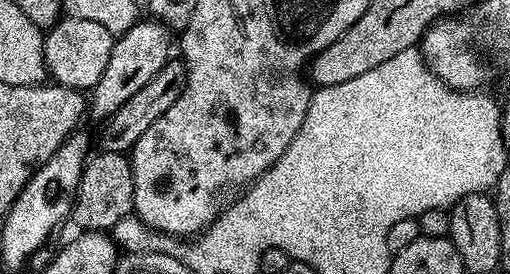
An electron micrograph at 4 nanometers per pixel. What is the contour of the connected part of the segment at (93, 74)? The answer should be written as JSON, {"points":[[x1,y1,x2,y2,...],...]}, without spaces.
{"points":[[69,16,61,18,47,30,44,38,46,65,51,78,64,87,91,90,105,72,115,40,116,37,101,23]]}

